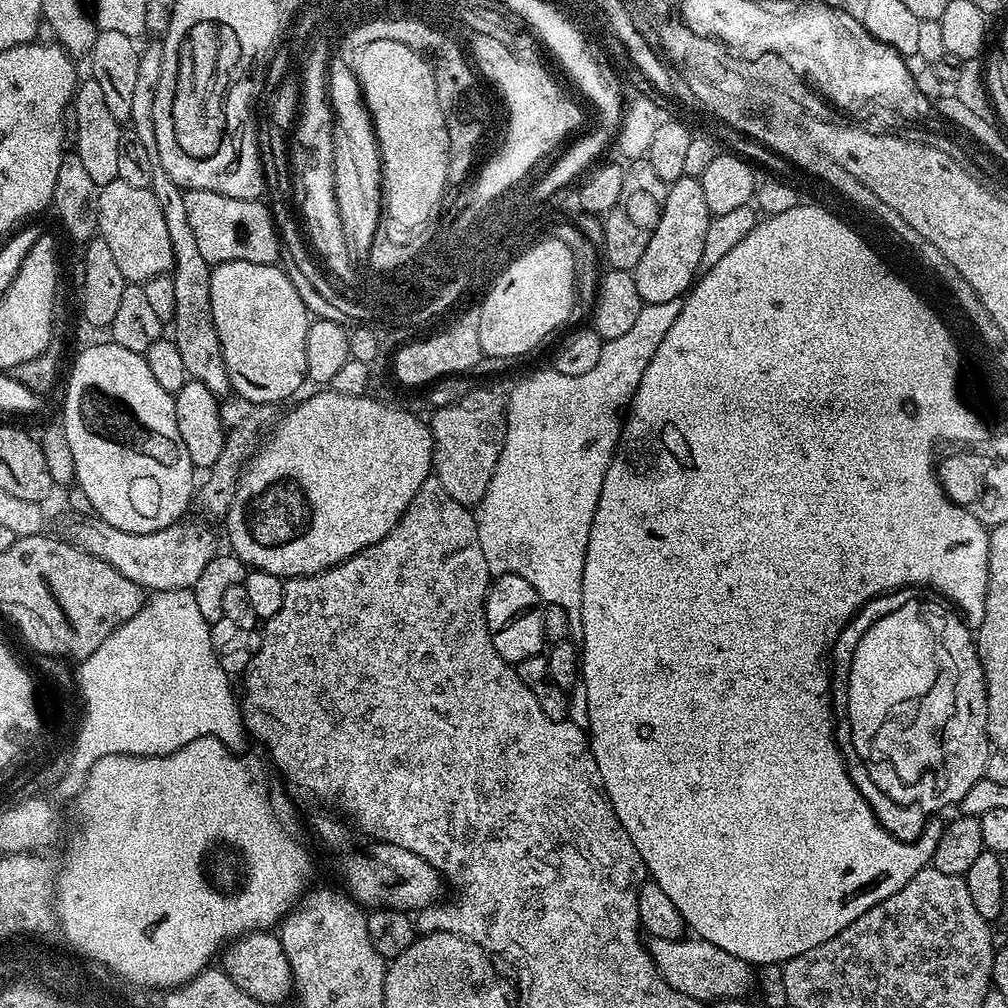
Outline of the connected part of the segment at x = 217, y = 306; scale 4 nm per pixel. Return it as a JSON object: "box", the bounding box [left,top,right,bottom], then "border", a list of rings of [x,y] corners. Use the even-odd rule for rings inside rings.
{"box":[210,262,310,406],"border":[[[222,262],[221,264],[215,265],[212,268],[212,273],[210,274],[210,310],[214,314],[214,326],[218,330],[218,342],[222,346],[222,358],[226,362],[226,370],[228,371],[228,382],[233,393],[237,392],[244,400],[249,400],[252,406],[264,406],[260,404],[276,404],[279,400],[291,401],[296,391],[299,390],[303,384],[306,384],[306,377],[308,371],[306,370],[306,334],[308,333],[308,325],[310,323],[310,313],[308,308],[303,304],[302,298],[299,297],[298,290],[294,288],[291,284],[290,278],[284,272],[283,267],[277,266],[276,264],[259,264],[258,262]]]}

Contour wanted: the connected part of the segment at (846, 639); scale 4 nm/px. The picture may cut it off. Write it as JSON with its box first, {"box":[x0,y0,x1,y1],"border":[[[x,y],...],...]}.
{"box":[828,580,908,784],"border":[[[908,580],[904,584],[892,584],[892,588],[880,588],[880,592],[872,592],[868,600],[860,600],[856,608],[848,615],[848,620],[840,624],[840,632],[836,632],[836,637],[832,639],[828,660],[832,662],[832,710],[836,714],[836,756],[840,763],[846,768],[848,780],[856,784],[856,772],[852,772],[852,756],[860,756],[856,752],[856,734],[853,732],[852,712],[851,712],[851,684],[853,664],[856,664],[857,653],[860,645],[864,644],[868,632],[880,624],[880,620],[888,620],[888,616],[896,616],[900,608],[908,608]]]}

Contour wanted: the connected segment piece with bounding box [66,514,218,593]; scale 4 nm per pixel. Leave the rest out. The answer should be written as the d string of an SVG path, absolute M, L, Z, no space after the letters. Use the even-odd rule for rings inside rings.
M95 514L73 521L66 533L71 543L94 558L114 566L114 570L118 570L122 578L130 578L130 582L134 582L149 593L195 588L202 570L206 570L206 562L210 562L218 555L215 534L200 524L177 522L171 524L169 528L150 534L130 534L126 530L110 526L110 522L101 520Z

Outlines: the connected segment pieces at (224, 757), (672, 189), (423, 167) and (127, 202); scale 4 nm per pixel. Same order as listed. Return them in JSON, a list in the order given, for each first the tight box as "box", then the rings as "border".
[{"box":[60,736,312,986],"border":[[[203,736],[171,752],[169,756],[114,754],[100,758],[88,772],[86,787],[82,792],[82,797],[88,803],[88,821],[84,820],[80,825],[80,851],[73,855],[66,875],[61,879],[60,900],[66,907],[72,935],[76,940],[90,946],[97,958],[106,958],[106,963],[115,966],[116,972],[132,975],[132,981],[157,978],[173,986],[185,984],[209,967],[213,963],[212,955],[216,951],[217,955],[229,942],[248,932],[275,929],[305,895],[304,887],[312,876],[312,856],[307,846],[296,837],[296,816],[291,806],[284,804],[282,797],[276,796],[273,800],[268,797],[267,786],[256,777],[255,770],[242,757],[230,751],[218,738]]]},{"box":[632,175,712,304],"border":[[[683,175],[668,184],[662,218],[658,218],[658,226],[650,238],[650,246],[646,246],[646,254],[642,254],[632,272],[644,304],[680,300],[691,289],[704,262],[706,230],[712,218],[697,177]]]},{"box":[351,40,450,241],"border":[[[389,40],[367,42],[351,55],[352,72],[360,83],[364,103],[367,104],[369,114],[372,116],[372,126],[375,128],[376,142],[380,149],[384,215],[380,222],[380,231],[386,231],[388,237],[393,237],[397,241],[404,240],[410,238],[410,234],[418,234],[420,227],[429,222],[428,212],[431,212],[437,197],[445,199],[445,189],[449,187],[450,138],[446,130],[446,122],[443,121],[442,109],[438,104],[432,66],[421,53],[410,50],[410,46],[402,46],[402,42]]]},{"box":[96,179,172,282],"border":[[[114,179],[109,184],[99,189],[96,197],[96,209],[98,210],[99,239],[110,246],[114,253],[114,259],[118,262],[118,270],[122,270],[125,281],[143,282],[162,276],[172,271],[172,247],[170,246],[170,234],[166,234],[166,218],[162,218],[162,206],[158,206],[158,198],[154,198],[151,187],[139,188],[130,186],[130,182],[122,179]]]}]

